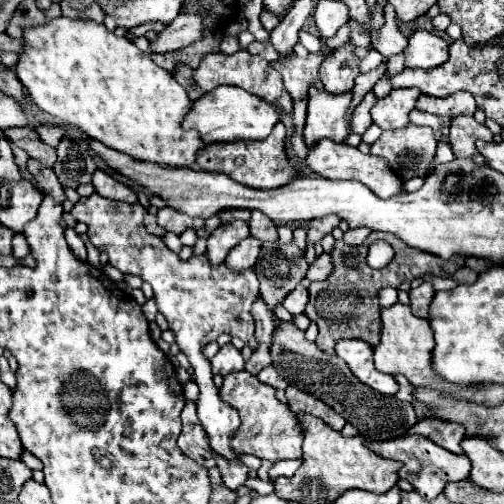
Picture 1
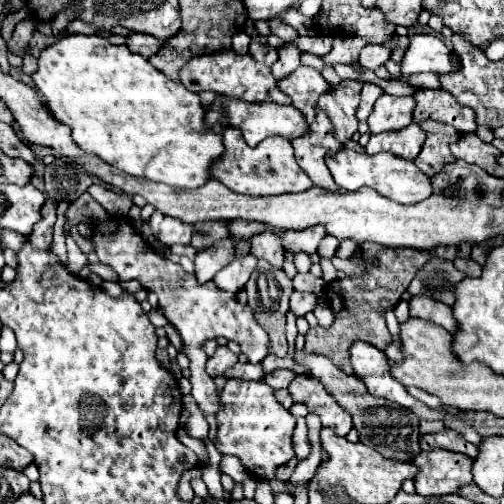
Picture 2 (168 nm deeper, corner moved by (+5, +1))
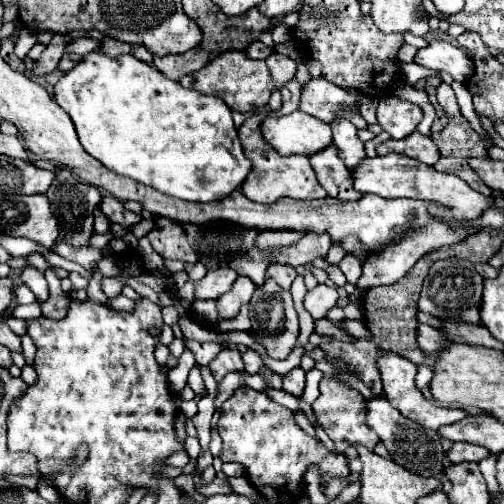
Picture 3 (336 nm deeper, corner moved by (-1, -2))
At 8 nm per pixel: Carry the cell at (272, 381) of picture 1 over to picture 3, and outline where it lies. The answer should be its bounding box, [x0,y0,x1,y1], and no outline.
[284,368,306,396]

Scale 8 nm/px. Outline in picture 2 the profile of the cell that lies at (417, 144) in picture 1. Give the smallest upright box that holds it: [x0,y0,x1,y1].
[366,121,426,159]

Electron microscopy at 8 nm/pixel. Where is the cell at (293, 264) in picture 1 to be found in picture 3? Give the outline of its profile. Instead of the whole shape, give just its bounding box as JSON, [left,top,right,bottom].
[250,280,300,360]

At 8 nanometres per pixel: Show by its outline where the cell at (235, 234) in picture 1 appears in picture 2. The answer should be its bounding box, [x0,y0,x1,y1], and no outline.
[196,239,236,283]

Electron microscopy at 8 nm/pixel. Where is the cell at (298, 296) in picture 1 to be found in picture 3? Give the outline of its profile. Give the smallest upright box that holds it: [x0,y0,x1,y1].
[304,284,338,320]

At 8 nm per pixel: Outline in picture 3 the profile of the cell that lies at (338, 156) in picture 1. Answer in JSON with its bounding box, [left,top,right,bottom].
[352,154,494,222]

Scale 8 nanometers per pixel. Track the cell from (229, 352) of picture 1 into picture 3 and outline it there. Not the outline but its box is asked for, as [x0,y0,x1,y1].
[210,348,244,382]

